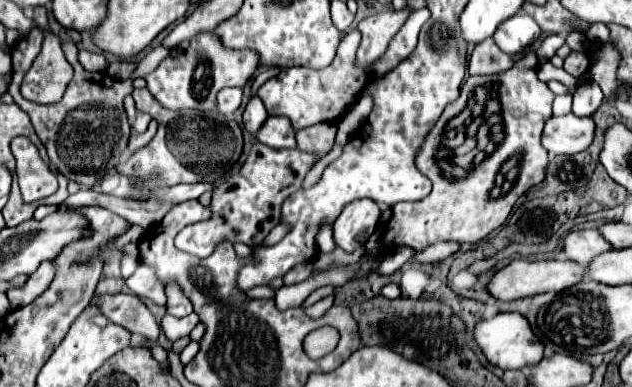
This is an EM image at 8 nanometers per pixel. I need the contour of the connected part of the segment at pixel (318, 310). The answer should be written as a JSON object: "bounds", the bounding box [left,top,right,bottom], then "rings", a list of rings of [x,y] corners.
{"bounds":[303,297,333,317],"rings":[[[325,297],[321,299],[317,305],[311,305],[311,307],[305,307],[303,311],[309,315],[309,317],[323,317],[333,305],[333,297]]]}

